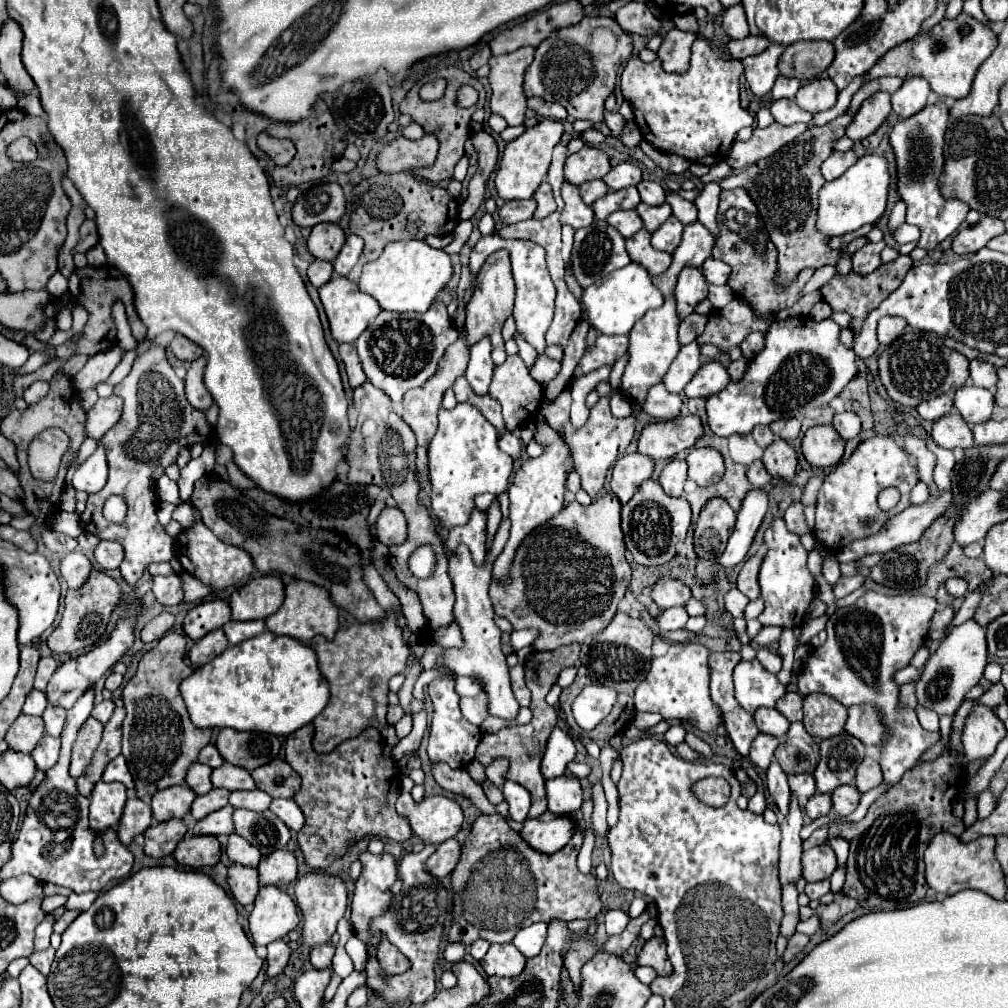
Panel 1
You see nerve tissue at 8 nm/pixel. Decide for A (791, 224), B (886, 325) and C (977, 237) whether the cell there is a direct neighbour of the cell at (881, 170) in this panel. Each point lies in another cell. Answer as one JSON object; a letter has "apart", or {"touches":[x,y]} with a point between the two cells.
{"A":{"touches":[817,213]},"B":"apart","C":"apart"}

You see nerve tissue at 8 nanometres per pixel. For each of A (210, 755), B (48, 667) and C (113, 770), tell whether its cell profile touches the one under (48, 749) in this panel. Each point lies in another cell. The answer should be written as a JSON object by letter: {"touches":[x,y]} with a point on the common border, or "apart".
{"A":"apart","B":"apart","C":"apart"}

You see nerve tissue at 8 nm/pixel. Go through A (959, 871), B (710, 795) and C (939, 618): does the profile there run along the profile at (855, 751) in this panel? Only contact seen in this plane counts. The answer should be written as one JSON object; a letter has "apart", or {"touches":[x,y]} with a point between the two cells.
{"A":"apart","B":"apart","C":"apart"}

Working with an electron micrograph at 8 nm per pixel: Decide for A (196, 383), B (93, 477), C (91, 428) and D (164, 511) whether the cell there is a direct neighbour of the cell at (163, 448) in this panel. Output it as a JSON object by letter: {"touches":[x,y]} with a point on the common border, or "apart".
{"A":{"touches":[189,402]},"B":{"touches":[107,466]},"C":{"touches":[119,417]},"D":{"touches":[157,517]}}

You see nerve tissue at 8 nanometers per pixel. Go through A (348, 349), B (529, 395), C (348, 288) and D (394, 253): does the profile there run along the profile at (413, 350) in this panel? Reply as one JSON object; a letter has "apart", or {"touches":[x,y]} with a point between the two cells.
{"A":{"touches":[360,361]},"B":"apart","C":{"touches":[367,326]},"D":{"touches":[409,311]}}

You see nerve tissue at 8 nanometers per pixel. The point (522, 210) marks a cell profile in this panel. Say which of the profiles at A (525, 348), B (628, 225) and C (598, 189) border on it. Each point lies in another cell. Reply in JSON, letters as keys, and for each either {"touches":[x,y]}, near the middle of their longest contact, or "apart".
{"A":"apart","B":"apart","C":"apart"}

